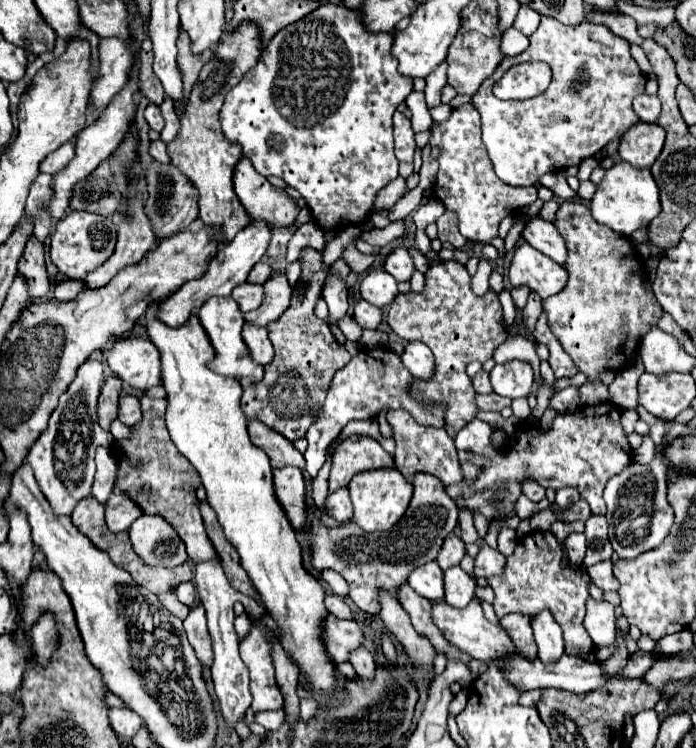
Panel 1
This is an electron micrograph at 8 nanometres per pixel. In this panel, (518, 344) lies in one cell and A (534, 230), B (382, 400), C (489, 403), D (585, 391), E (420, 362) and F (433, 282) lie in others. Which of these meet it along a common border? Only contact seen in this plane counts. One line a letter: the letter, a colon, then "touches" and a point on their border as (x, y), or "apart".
A: apart
B: apart
C: apart
D: apart
E: apart
F: touches (502, 343)

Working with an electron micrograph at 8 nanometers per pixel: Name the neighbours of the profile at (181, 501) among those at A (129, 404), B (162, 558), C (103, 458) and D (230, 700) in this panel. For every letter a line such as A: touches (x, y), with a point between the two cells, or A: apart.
A: touches (142, 413)
B: touches (175, 531)
C: touches (117, 467)
D: touches (206, 561)

